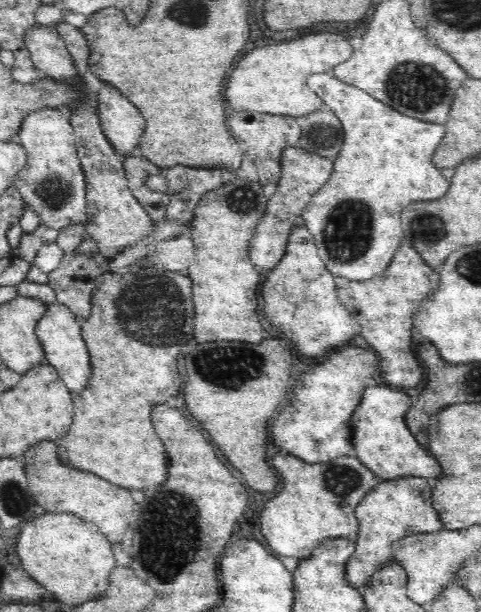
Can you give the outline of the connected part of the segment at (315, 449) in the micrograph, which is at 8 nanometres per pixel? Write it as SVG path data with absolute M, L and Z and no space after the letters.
M345 348L327 356L327 360L315 370L301 374L291 394L291 406L279 414L271 428L271 432L275 432L275 444L311 463L325 463L339 456L353 454L353 434L349 420L355 408L361 404L365 380L373 376L375 366L377 356L373 352L365 348Z

